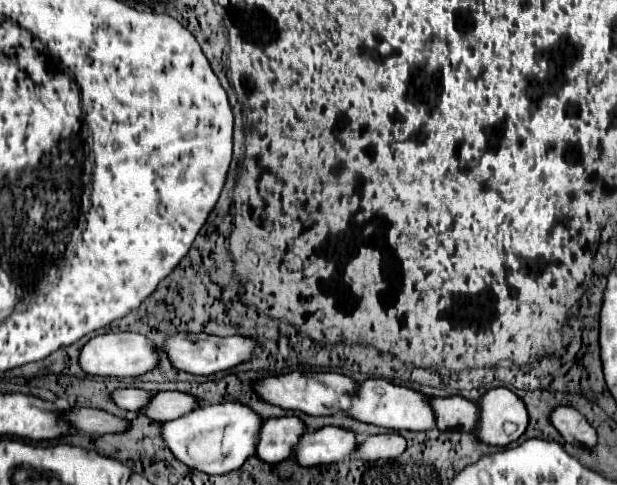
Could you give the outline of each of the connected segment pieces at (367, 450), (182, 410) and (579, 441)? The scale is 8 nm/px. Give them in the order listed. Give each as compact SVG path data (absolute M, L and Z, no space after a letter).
M384 433L384 435L372 435L368 441L358 445L358 455L366 461L376 459L396 459L406 451L406 439L400 433Z
M166 391L166 393L154 393L154 405L150 405L150 409L144 409L142 413L156 421L172 421L192 413L194 409L198 409L198 405L200 401L190 393Z
M556 407L550 415L552 425L560 431L564 441L572 445L580 445L586 449L592 449L598 445L598 435L596 429L588 423L582 413L578 413L574 407Z

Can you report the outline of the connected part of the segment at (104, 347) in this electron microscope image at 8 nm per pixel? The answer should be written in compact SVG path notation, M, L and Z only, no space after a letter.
M104 333L90 339L80 351L80 367L102 377L140 377L158 367L158 349L140 333Z

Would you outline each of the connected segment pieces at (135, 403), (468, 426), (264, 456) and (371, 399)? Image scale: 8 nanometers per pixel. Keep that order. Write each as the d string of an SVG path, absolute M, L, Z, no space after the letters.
M118 389L112 393L112 399L116 405L128 411L142 411L150 403L152 393L144 389Z
M460 395L434 399L434 409L438 409L438 429L474 431L478 427L480 405Z
M280 417L280 419L266 419L262 425L262 437L258 443L258 457L266 463L280 463L282 459L294 457L294 449L304 435L306 425L298 417Z
M368 379L360 385L358 393L352 397L346 415L354 417L362 423L372 423L378 427L386 427L386 429L394 429L394 431L428 431L434 427L434 409L430 405L430 395L424 395L420 391L402 387L402 385L394 385L390 381L384 379Z

